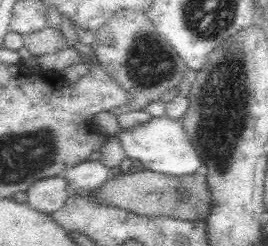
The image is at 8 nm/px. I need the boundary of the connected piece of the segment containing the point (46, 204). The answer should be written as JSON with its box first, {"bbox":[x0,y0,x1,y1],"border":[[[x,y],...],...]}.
{"bbox":[28,175,70,215],"border":[[[62,175],[38,178],[28,189],[28,205],[35,211],[51,215],[62,208],[70,196]]]}

